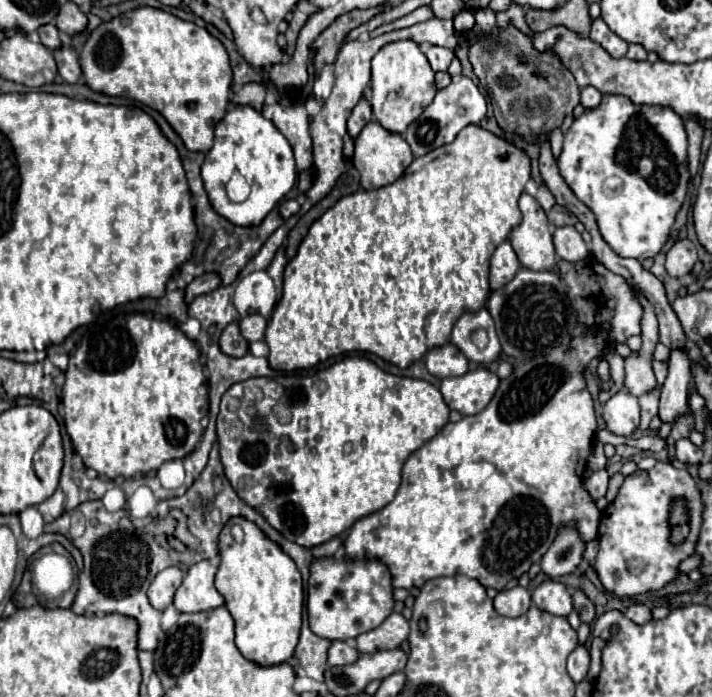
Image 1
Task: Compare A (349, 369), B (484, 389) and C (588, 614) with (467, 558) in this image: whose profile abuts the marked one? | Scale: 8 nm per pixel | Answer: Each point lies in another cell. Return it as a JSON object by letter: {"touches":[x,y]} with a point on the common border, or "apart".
{"A":{"touches":[400,475]},"B":{"touches":[486,405]},"C":"apart"}

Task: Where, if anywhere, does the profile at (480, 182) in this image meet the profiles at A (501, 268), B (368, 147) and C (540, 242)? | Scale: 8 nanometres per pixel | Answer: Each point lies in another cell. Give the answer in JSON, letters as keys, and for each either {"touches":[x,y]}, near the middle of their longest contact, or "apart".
{"A":{"touches":[489,262]},"B":{"touches":[390,183]},"C":{"touches":[521,213]}}

